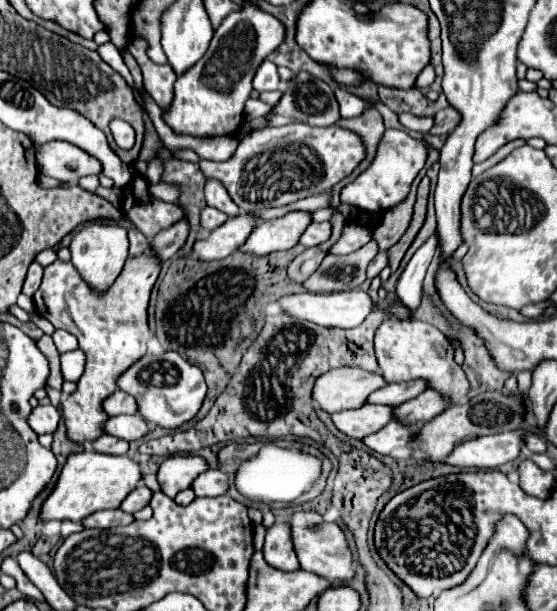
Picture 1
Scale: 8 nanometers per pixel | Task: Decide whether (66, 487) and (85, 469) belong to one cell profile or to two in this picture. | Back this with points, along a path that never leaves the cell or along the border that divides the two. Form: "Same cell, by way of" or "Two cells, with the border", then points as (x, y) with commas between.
Same cell, by way of (77, 481)

